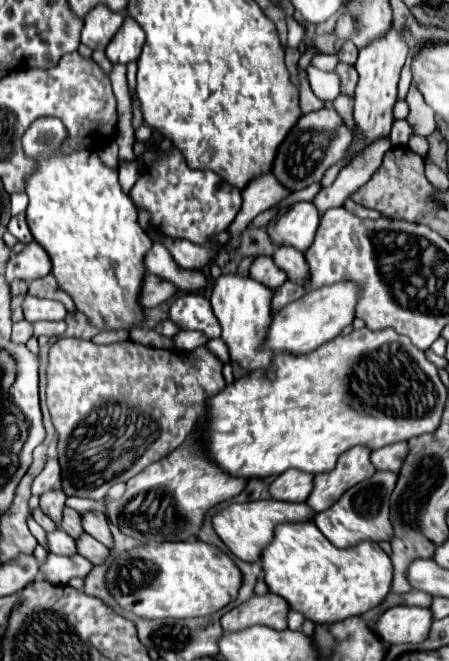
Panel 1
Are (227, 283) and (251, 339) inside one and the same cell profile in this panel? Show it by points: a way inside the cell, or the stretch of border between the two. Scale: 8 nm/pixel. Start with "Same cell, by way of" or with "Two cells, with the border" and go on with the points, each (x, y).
Same cell, by way of (233, 289), (246, 333)

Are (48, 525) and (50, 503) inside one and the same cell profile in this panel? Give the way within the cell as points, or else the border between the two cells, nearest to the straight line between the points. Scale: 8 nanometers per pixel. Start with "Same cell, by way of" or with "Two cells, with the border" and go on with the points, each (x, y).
Two cells, with the border (40, 507), (57, 525)

